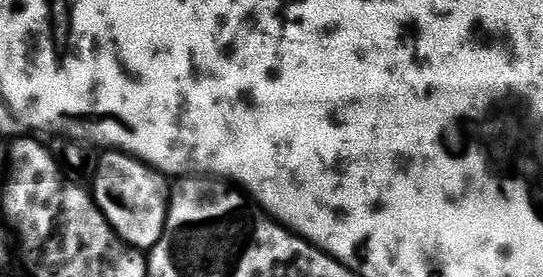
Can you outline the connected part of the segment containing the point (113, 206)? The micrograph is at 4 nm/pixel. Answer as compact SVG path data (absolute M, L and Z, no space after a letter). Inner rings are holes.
M108 150L96 168L96 181L90 191L108 225L129 248L150 250L160 241L168 217L170 184L161 173L126 152Z

